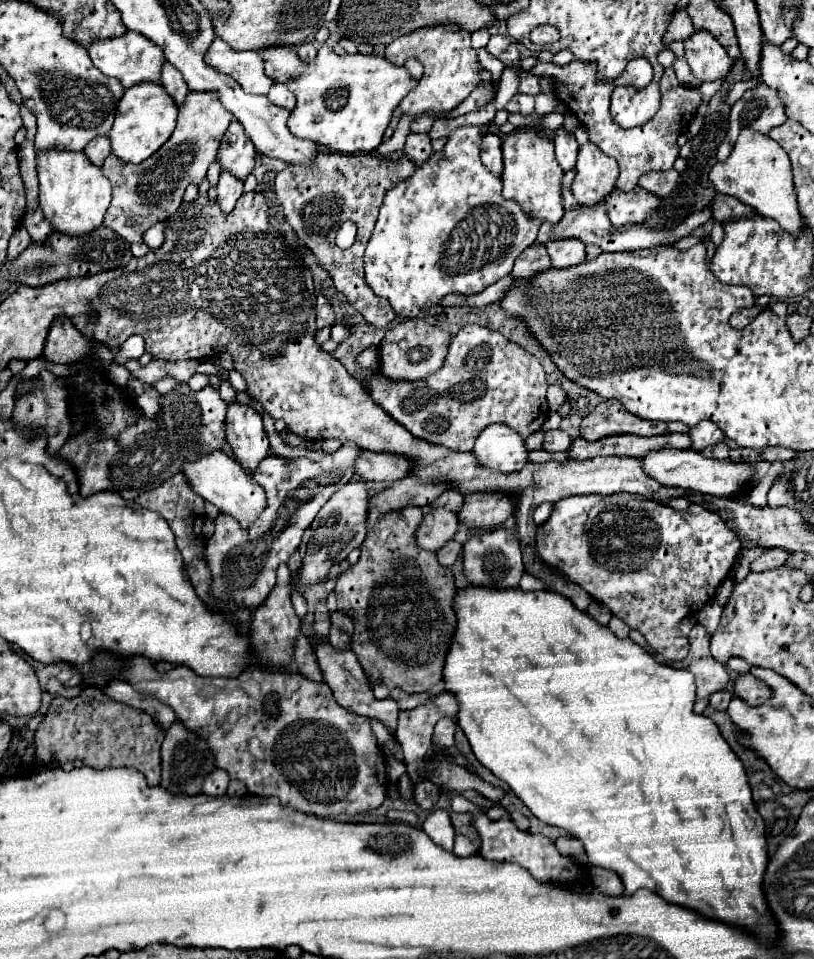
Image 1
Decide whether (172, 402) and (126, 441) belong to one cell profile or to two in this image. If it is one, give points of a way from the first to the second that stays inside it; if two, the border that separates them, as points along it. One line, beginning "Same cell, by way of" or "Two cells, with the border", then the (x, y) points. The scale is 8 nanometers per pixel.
Same cell, by way of (166, 441), (128, 442)

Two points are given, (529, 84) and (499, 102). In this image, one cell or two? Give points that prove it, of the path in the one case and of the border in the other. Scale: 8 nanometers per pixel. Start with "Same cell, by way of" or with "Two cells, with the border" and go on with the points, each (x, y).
Two cells, with the border (508, 66), (509, 68), (511, 68), (511, 70), (514, 70), (517, 73), (517, 78), (519, 79), (517, 92)

